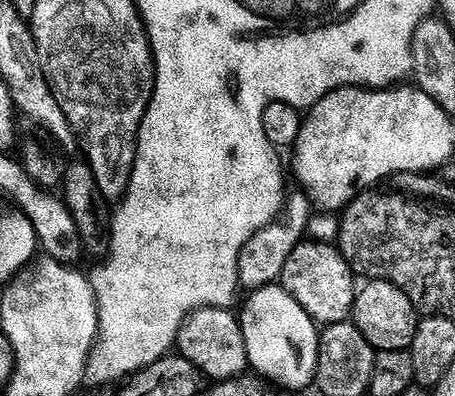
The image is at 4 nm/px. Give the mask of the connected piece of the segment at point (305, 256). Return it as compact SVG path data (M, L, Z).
M300 242L294 249L279 280L280 286L301 305L317 324L331 327L352 318L357 294L354 270L336 244Z

